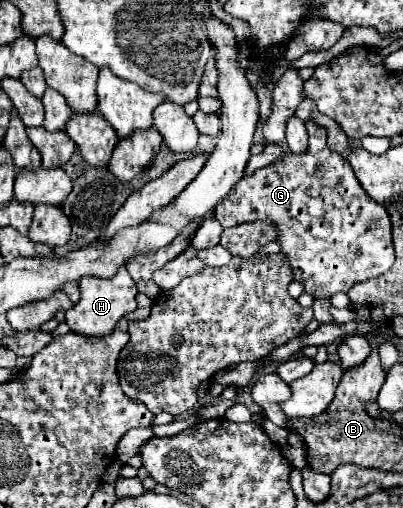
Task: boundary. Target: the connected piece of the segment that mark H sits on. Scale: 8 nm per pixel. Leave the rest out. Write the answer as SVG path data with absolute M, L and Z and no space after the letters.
M121 267L117 271L117 275L111 279L85 277L85 279L81 279L79 289L81 289L81 301L65 313L67 325L77 335L85 335L89 339L103 339L105 335L111 335L115 331L121 317L125 317L127 313L137 309L137 301L135 301L137 285L125 267Z

